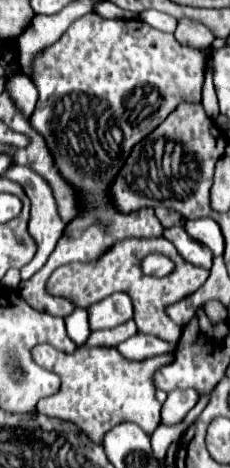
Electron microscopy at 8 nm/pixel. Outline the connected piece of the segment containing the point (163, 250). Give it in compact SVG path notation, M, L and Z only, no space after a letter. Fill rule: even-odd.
M163 236L161 238L125 238L123 242L113 244L113 248L107 250L97 262L77 262L77 264L65 264L65 266L57 268L47 282L47 290L55 296L71 298L77 308L87 308L93 302L107 298L109 294L125 292L125 294L131 296L133 306L135 306L137 330L141 334L157 336L157 338L161 338L169 344L177 344L179 336L181 336L181 328L165 314L165 310L167 310L167 306L179 302L181 298L193 294L195 290L199 290L205 284L207 278L209 278L207 270L185 262L177 254L175 246ZM152 253L171 256L171 260L177 264L177 270L171 276L165 276L165 278L145 276L141 272L139 264L147 254Z

